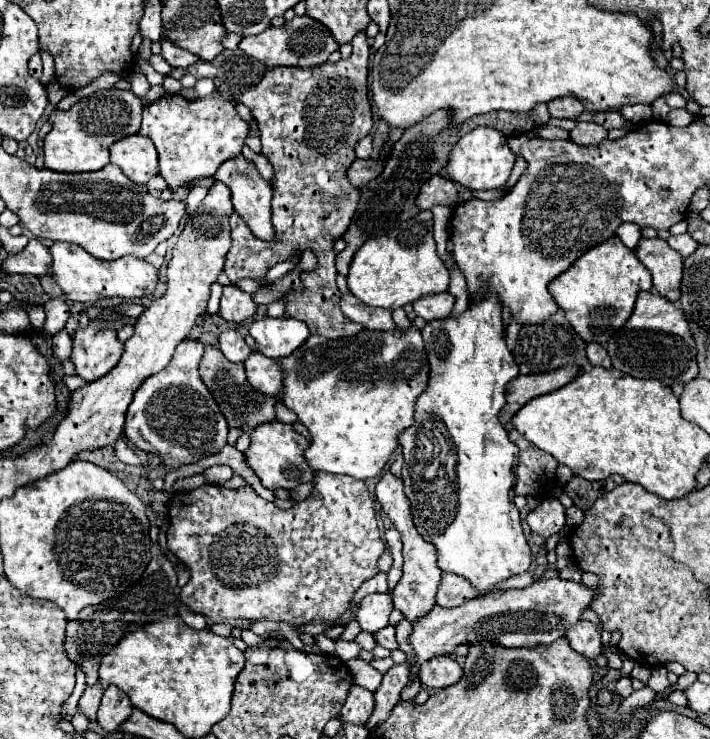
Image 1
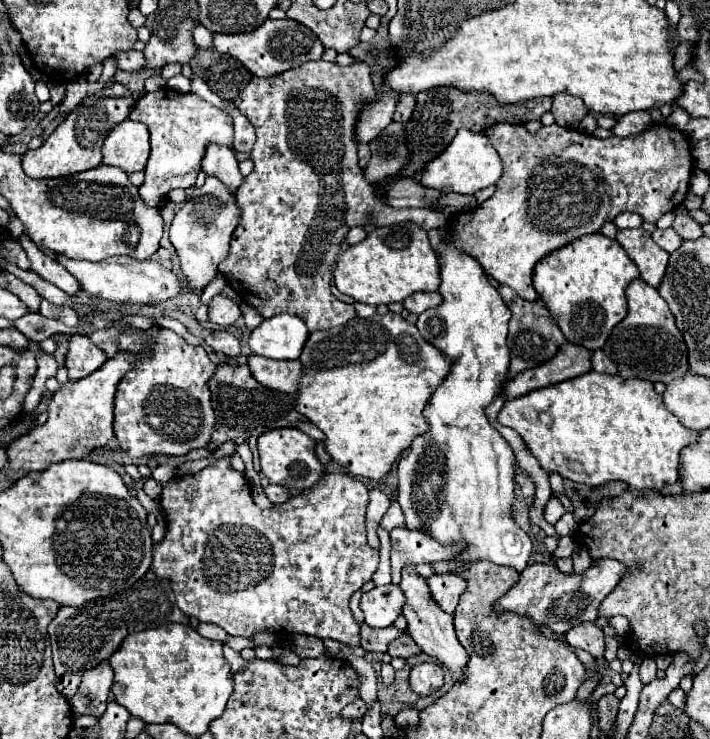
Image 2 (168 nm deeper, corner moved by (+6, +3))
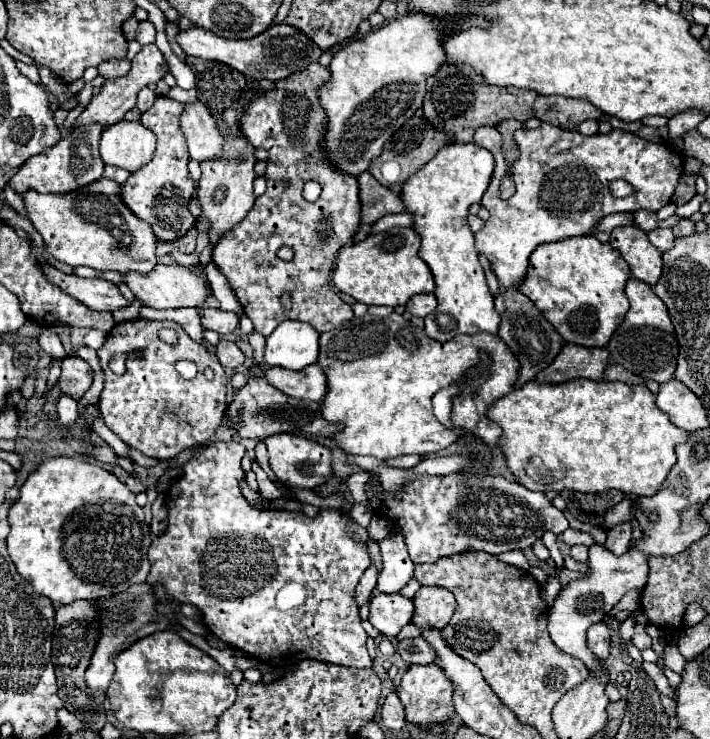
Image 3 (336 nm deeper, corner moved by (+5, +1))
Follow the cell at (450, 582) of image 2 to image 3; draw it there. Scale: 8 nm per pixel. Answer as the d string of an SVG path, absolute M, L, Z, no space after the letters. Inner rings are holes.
M421 586L413 596L415 614L411 624L419 628L435 628L443 630L455 610L455 598L445 588Z

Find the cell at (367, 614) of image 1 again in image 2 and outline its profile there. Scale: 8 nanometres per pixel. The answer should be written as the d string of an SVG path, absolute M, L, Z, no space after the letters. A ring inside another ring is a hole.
M386 584L376 586L370 592L362 594L360 608L366 616L366 624L372 628L386 628L392 626L394 620L402 614L404 594L400 586Z

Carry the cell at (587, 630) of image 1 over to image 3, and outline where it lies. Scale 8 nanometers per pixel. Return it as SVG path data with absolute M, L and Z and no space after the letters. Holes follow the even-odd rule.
M599 622L599 624L593 624L589 630L587 630L587 646L591 648L591 652L599 658L599 660L605 660L609 656L609 646L611 646L611 632L609 628Z

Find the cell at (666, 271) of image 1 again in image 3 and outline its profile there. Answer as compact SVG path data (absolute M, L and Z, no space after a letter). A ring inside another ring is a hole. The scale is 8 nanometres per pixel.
M619 226L611 232L611 246L621 252L623 260L629 264L631 276L647 284L655 284L661 276L661 252L649 242L647 234L637 226Z

